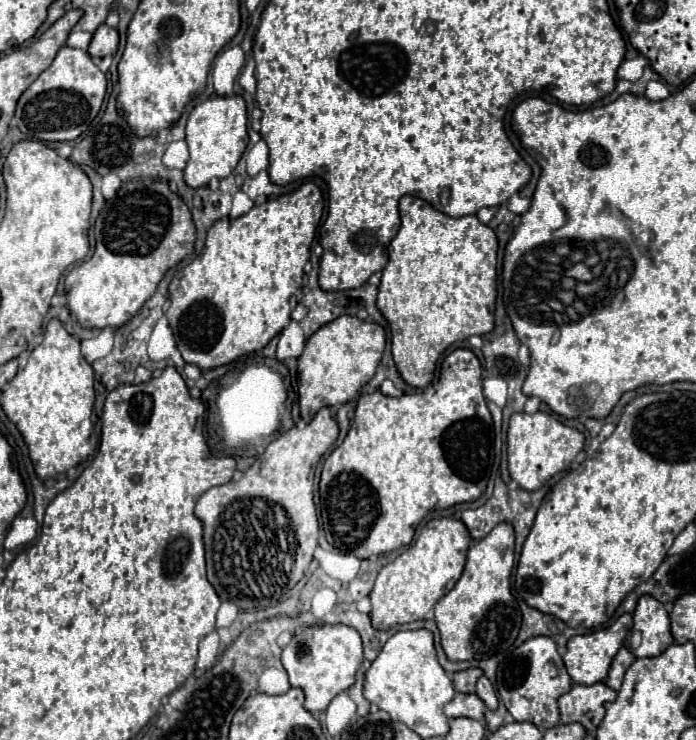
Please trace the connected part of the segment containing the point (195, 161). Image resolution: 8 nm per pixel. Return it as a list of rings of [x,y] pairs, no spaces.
[[[210,96],[192,108],[186,124],[186,142],[190,148],[190,160],[184,168],[184,180],[192,188],[206,186],[212,178],[226,178],[234,172],[248,144],[248,116],[242,96]]]

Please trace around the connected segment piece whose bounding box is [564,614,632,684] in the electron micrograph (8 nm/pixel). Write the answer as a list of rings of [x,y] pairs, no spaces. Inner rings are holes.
[[[622,614],[614,624],[606,626],[606,628],[600,628],[600,630],[594,630],[590,634],[578,634],[578,636],[572,636],[566,644],[566,654],[564,654],[564,666],[570,674],[570,678],[576,682],[576,684],[596,684],[596,682],[602,682],[610,670],[610,664],[612,664],[612,658],[616,656],[616,652],[620,650],[620,646],[624,644],[628,632],[630,632],[630,626],[632,626],[632,616],[630,614]]]

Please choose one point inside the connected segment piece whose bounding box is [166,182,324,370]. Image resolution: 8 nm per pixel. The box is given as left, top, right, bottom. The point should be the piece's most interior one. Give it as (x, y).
(239, 296)

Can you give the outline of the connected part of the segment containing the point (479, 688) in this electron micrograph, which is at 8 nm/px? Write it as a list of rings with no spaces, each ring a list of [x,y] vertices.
[[[480,676],[480,678],[478,678],[478,682],[476,682],[476,694],[482,698],[482,702],[486,704],[486,708],[496,710],[498,698],[496,698],[496,692],[494,692],[492,682],[490,682],[486,676]]]

